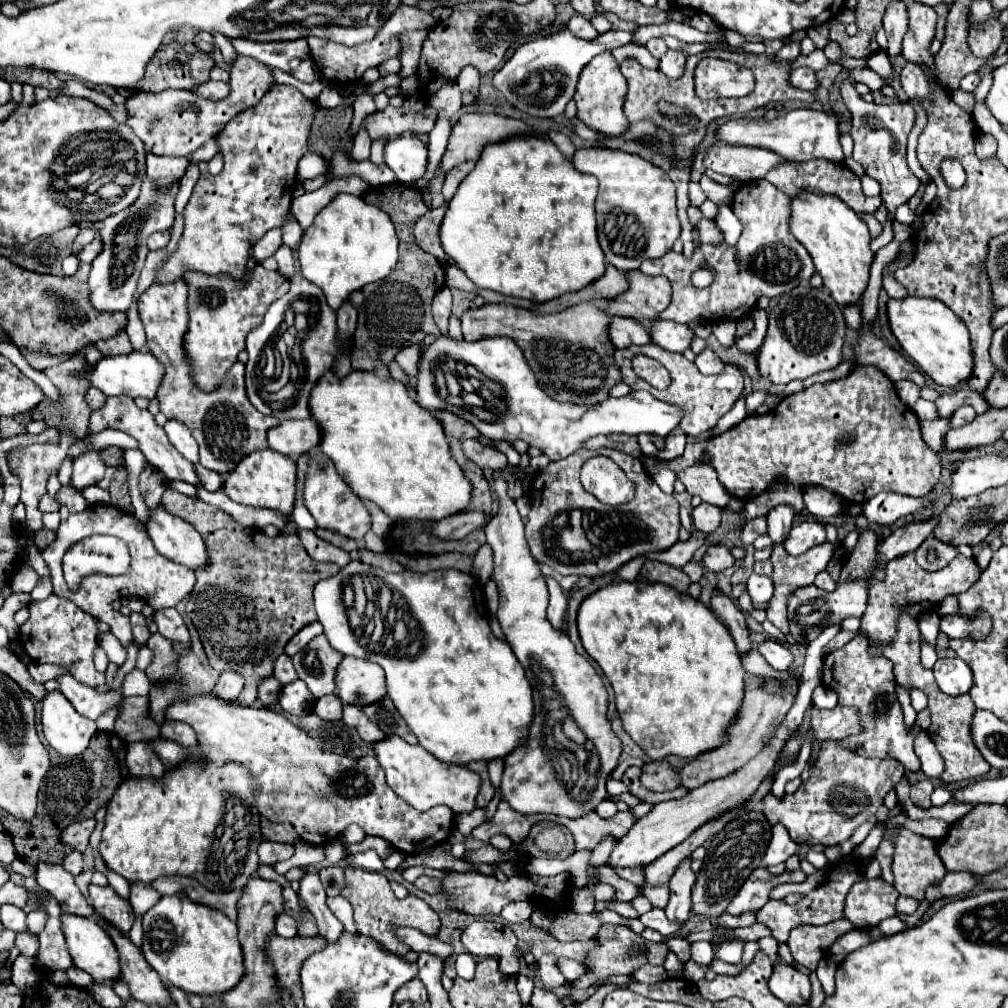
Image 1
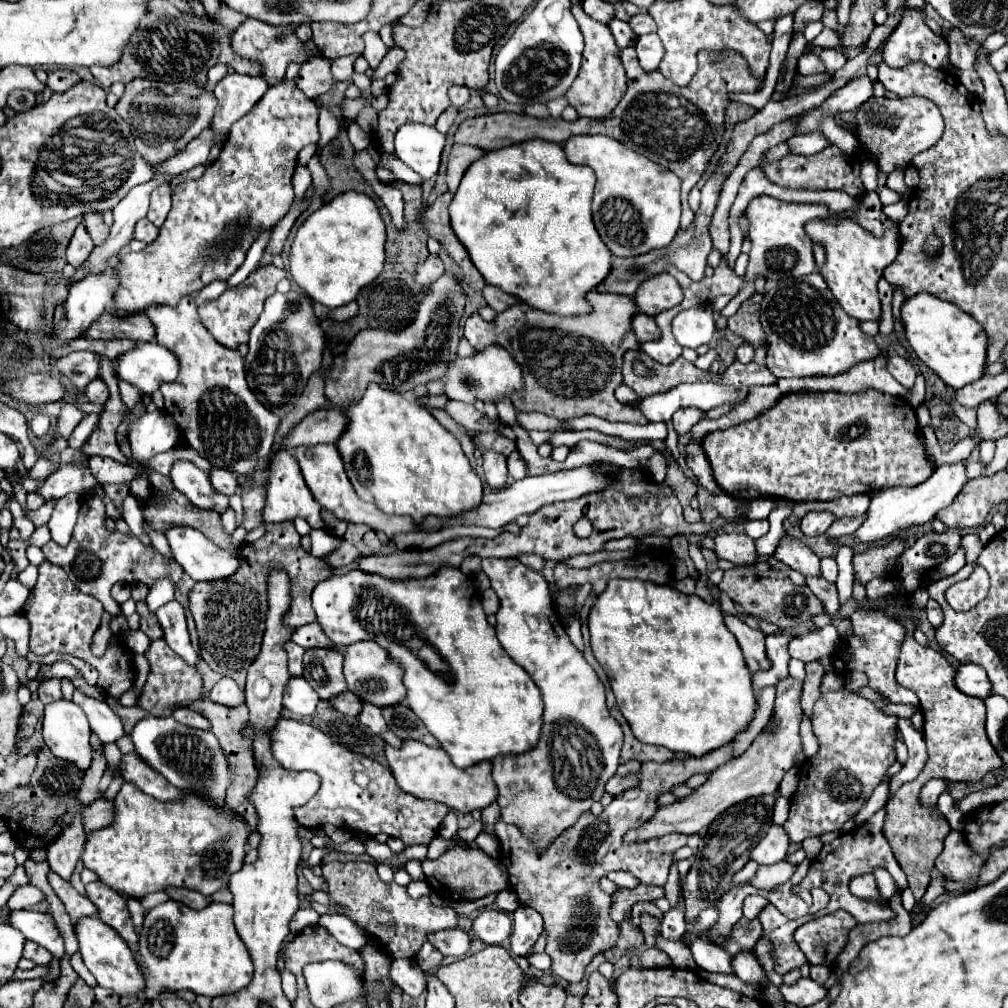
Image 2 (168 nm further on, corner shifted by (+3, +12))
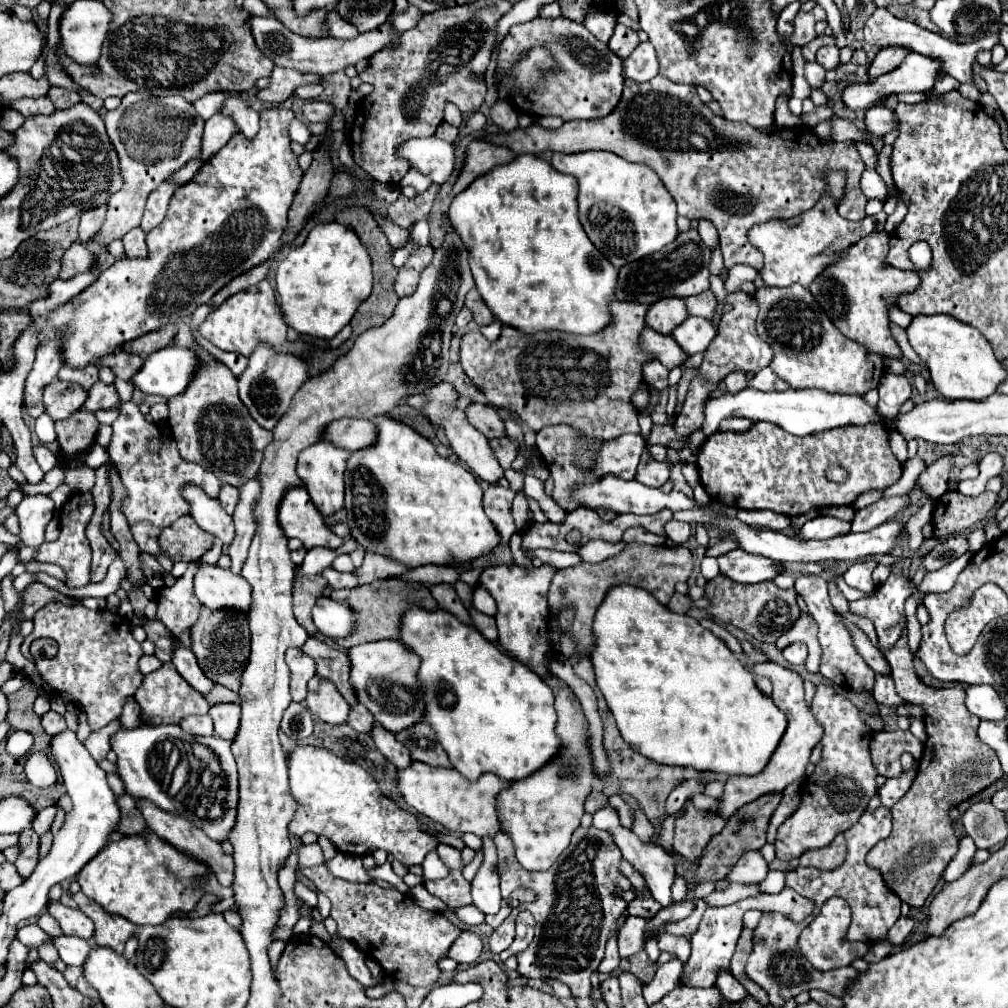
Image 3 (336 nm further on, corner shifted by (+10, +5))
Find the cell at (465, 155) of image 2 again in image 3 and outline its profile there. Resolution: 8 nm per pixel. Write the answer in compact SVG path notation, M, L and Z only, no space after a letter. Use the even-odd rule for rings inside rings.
M470 141L468 149L466 149L466 159L464 159L464 167L452 187L452 193L458 195L460 191L464 191L476 177L488 173L492 167L496 165L504 165L508 161L514 159L514 153L508 151L506 147L498 147L498 145L490 145L484 141Z

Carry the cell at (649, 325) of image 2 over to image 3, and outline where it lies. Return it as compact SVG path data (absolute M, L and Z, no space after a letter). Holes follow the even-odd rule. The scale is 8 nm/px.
M650 327L642 329L642 349L648 351L650 355L654 355L658 361L662 361L662 365L666 365L668 369L682 365L688 359L670 335L656 333Z

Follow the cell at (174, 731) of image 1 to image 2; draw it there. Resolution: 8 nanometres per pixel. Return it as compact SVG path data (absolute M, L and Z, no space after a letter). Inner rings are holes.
M177 708L177 710L173 712L173 718L179 720L181 724L185 724L185 726L191 726L191 728L211 730L211 722L209 722L205 716L201 716L199 712L189 710L189 708Z

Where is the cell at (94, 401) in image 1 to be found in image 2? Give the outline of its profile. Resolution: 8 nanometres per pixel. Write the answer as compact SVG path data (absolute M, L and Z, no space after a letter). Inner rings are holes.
M95 378L87 384L85 388L85 396L89 402L99 402L99 404L105 404L107 398L109 398L109 390L107 390L107 384L101 380L101 378Z

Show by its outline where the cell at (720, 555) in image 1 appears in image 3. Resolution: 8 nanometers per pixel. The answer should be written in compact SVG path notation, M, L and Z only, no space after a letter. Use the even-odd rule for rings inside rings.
M734 549L734 551L720 555L718 565L720 565L722 575L738 583L772 581L782 571L782 567L776 561L766 559L762 555L746 553L742 549Z

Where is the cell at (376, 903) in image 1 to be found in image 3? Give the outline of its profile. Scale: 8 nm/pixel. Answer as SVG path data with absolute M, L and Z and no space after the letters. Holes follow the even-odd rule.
M326 865L308 867L302 869L302 873L332 901L330 917L338 923L338 933L352 941L366 957L378 961L386 973L398 975L392 979L406 981L414 987L428 987L438 979L440 969L436 967L436 961L446 957L446 951L462 933L442 913L418 907L410 895L404 895L396 889L336 879L328 873Z

